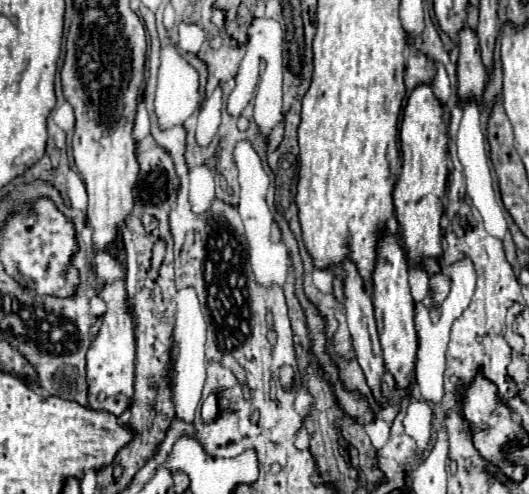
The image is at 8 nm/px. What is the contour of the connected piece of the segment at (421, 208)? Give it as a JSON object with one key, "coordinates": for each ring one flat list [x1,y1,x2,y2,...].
{"coordinates":[[418,85,404,107,400,125,402,173,394,187,394,213,402,225,404,249,410,261,442,255,440,217,444,207,444,183,448,177,448,117,434,95,432,85]]}

